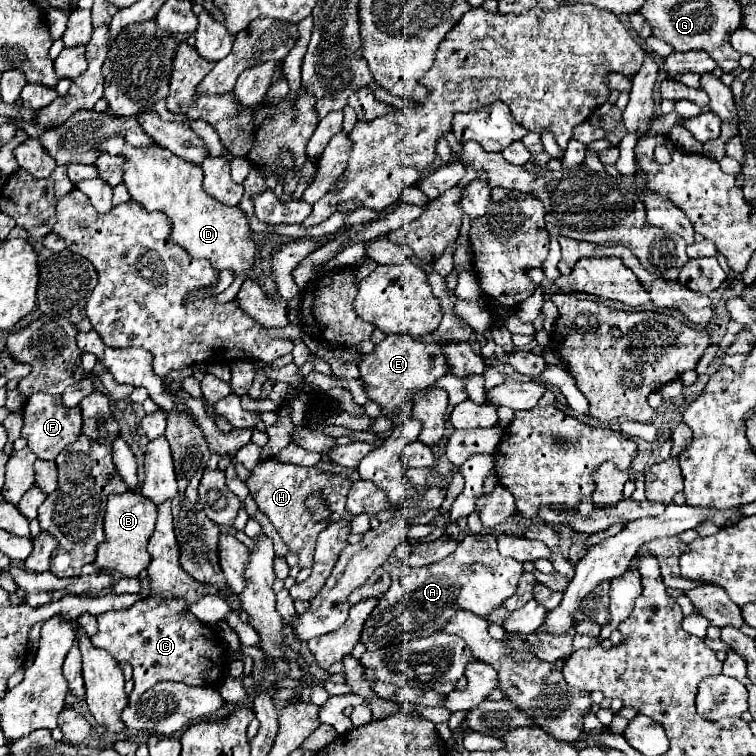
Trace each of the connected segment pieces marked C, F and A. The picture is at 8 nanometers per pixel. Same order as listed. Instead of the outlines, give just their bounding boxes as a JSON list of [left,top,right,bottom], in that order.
[[91,502,229,702],[21,394,83,460],[361,534,523,650]]

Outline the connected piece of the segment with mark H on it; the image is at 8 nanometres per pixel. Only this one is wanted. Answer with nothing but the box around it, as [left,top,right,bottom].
[247,458,353,582]

